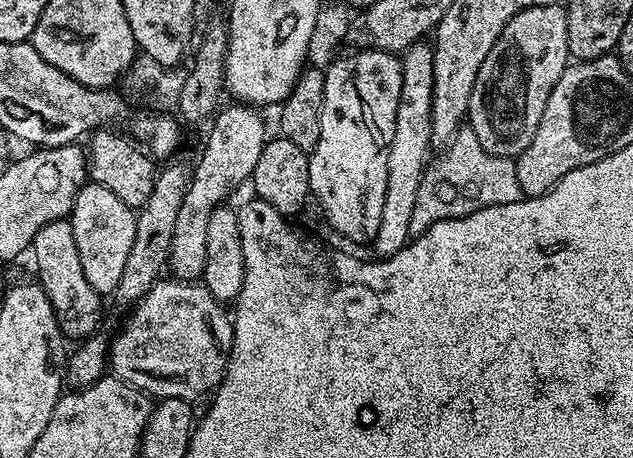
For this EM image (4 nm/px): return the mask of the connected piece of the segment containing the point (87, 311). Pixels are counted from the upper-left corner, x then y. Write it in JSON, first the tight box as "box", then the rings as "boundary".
{"box":[30,219,101,339],"boundary":[[[65,219],[46,223],[38,235],[34,235],[30,254],[36,260],[36,269],[40,272],[38,284],[44,288],[54,307],[54,319],[65,338],[80,337],[87,339],[97,332],[100,325],[101,294],[90,287],[86,274],[82,271],[82,259],[78,259],[78,243],[74,243],[74,231],[71,220]]]}

